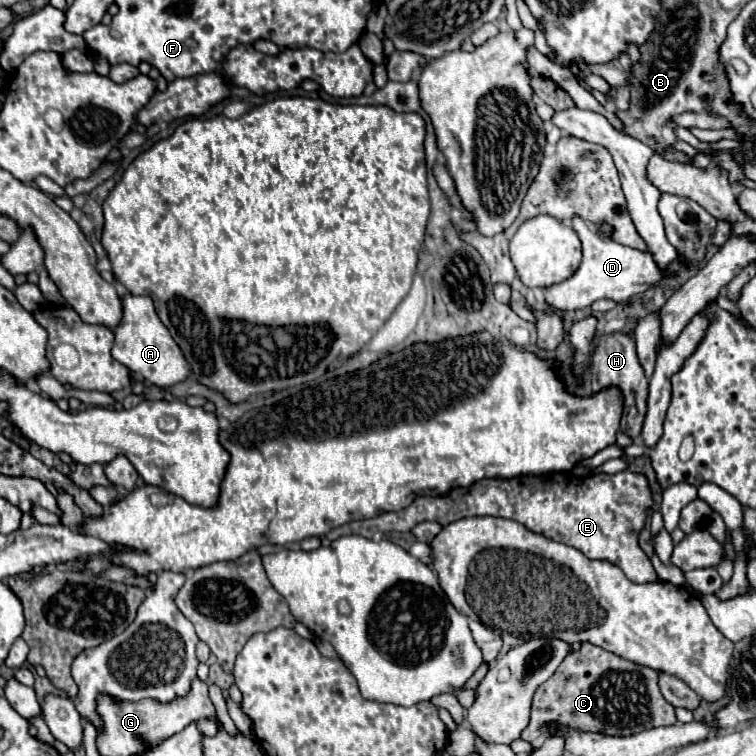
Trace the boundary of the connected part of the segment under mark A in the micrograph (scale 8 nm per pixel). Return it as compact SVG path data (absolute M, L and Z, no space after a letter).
M127 294L123 298L123 320L113 332L115 332L115 346L111 350L113 358L125 364L135 374L143 376L147 382L167 388L167 386L183 382L191 374L189 362L185 360L177 342L171 338L169 330L163 326L163 322L155 314L153 300L149 296Z

